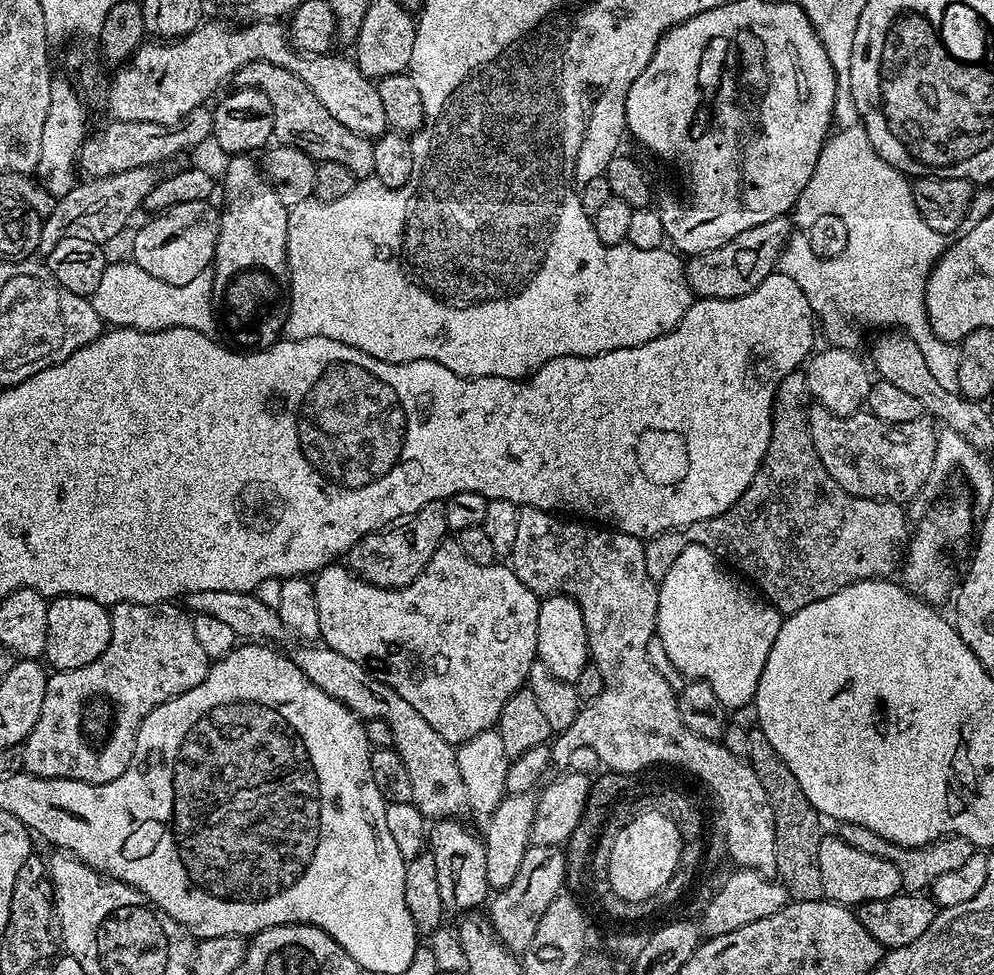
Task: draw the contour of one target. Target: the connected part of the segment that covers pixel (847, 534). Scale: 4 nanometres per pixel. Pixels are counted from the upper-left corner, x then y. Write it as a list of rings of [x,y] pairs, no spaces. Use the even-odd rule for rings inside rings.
[[[797,370],[790,374],[786,374],[786,378],[782,378],[782,382],[776,386],[776,397],[772,403],[772,433],[770,434],[770,442],[768,443],[766,454],[762,458],[762,462],[758,466],[758,470],[750,482],[750,486],[746,486],[746,490],[743,494],[740,495],[726,511],[722,514],[718,514],[714,518],[703,520],[702,522],[694,522],[693,524],[688,524],[684,528],[671,528],[668,532],[659,532],[657,536],[647,537],[647,539],[644,540],[646,574],[650,574],[652,580],[657,582],[664,580],[666,578],[666,573],[670,570],[670,566],[674,566],[675,560],[678,559],[678,554],[682,554],[682,550],[686,550],[686,546],[690,546],[691,544],[706,546],[706,550],[713,552],[721,562],[731,566],[737,573],[743,574],[749,581],[754,582],[755,587],[759,589],[768,603],[774,605],[785,617],[790,617],[798,610],[802,610],[814,602],[830,598],[830,594],[834,594],[838,590],[842,590],[854,582],[858,582],[859,580],[888,578],[893,575],[892,571],[894,571],[895,568],[897,571],[898,565],[905,555],[906,545],[910,539],[910,520],[908,524],[907,518],[904,517],[903,510],[900,509],[903,507],[901,507],[897,501],[871,500],[870,498],[855,496],[846,490],[842,490],[842,486],[838,486],[838,482],[834,482],[834,478],[830,478],[826,466],[822,466],[822,458],[818,458],[818,450],[814,450],[814,438],[810,438],[808,413],[806,411],[809,404],[810,397],[808,395],[808,387],[806,386],[806,378],[804,377],[803,371]]]

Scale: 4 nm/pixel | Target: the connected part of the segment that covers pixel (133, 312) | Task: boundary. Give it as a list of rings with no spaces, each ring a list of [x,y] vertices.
[[[125,258],[109,263],[102,274],[102,282],[98,282],[98,290],[90,297],[94,310],[98,310],[100,319],[105,325],[117,328],[137,328],[143,332],[157,332],[167,328],[189,328],[199,332],[211,333],[212,320],[214,324],[214,305],[212,302],[212,274],[211,271],[198,274],[198,278],[186,282],[182,286],[174,286],[170,282],[162,282],[162,278],[154,278],[154,274],[146,274],[142,266],[138,266],[131,259]]]

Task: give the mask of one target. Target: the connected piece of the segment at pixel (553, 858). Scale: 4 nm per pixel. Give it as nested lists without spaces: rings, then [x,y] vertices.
[[[532,844],[528,847],[526,858],[522,858],[522,866],[518,866],[518,874],[514,874],[510,886],[499,889],[486,908],[492,928],[509,951],[523,954],[528,949],[538,930],[538,922],[542,922],[542,914],[546,914],[546,906],[561,895],[564,887],[563,847],[555,844]]]

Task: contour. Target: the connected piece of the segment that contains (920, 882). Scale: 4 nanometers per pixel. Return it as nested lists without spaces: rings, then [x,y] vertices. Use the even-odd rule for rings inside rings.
[[[830,816],[820,817],[820,827],[824,830],[830,829],[831,835],[842,838],[842,842],[846,842],[846,846],[854,846],[866,854],[874,854],[892,860],[894,866],[898,866],[898,874],[902,874],[902,889],[908,894],[920,894],[931,889],[932,884],[938,878],[942,878],[942,874],[950,874],[950,870],[958,870],[958,866],[963,866],[966,858],[970,858],[978,850],[975,844],[961,836],[941,836],[939,840],[929,844],[923,844],[917,848],[907,848],[882,838],[882,834],[874,834],[874,830],[869,830],[866,826],[858,826],[858,822],[838,820],[834,823]]]

